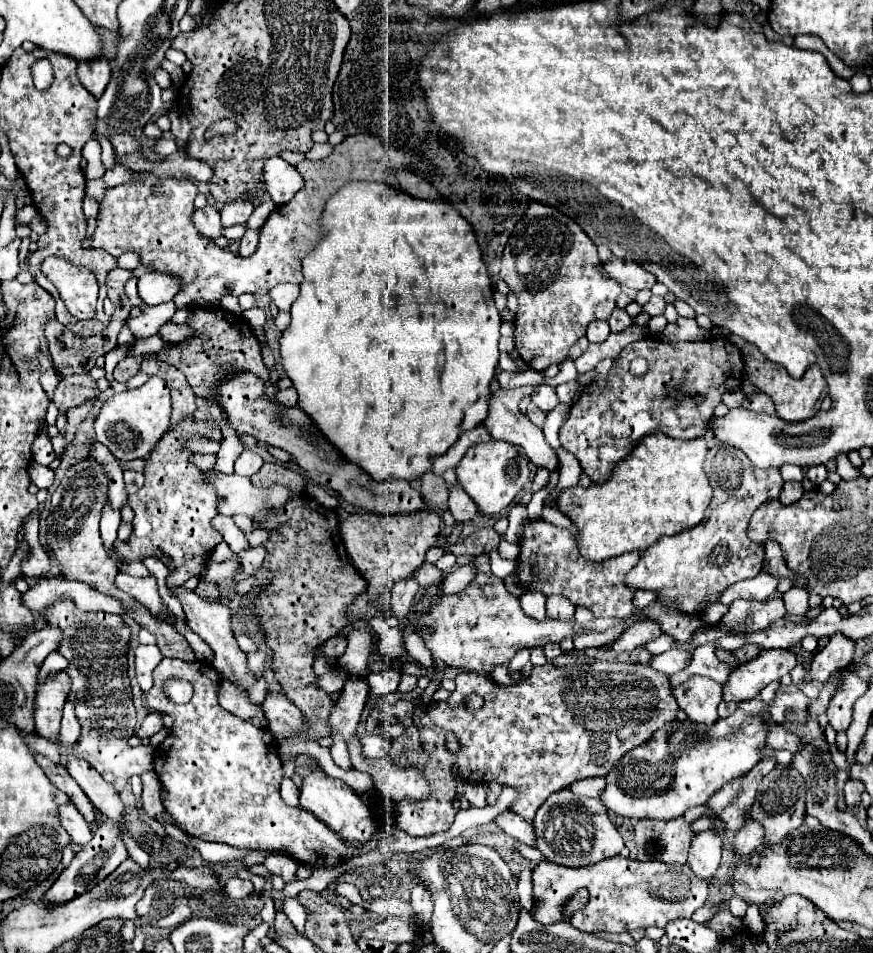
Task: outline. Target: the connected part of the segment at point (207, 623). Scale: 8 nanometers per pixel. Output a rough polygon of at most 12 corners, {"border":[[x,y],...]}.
{"border":[[167,585],[187,625],[213,649],[223,679],[261,705],[265,679],[249,679],[231,631],[231,609]]}

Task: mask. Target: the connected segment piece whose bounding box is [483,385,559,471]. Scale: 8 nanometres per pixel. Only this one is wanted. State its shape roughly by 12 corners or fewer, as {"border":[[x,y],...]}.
{"border":[[533,385],[491,393],[483,427],[493,439],[523,447],[525,455],[557,469],[543,431],[519,411]]}

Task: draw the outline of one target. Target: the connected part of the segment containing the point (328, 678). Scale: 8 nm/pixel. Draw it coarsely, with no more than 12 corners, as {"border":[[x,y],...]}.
{"border":[[345,669],[317,677],[317,685],[327,693],[343,689],[349,675]]}

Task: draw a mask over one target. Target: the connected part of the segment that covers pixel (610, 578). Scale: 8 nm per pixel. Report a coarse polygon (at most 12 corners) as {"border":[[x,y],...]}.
{"border":[[531,519],[515,577],[621,621],[641,553],[591,563],[569,529]]}

